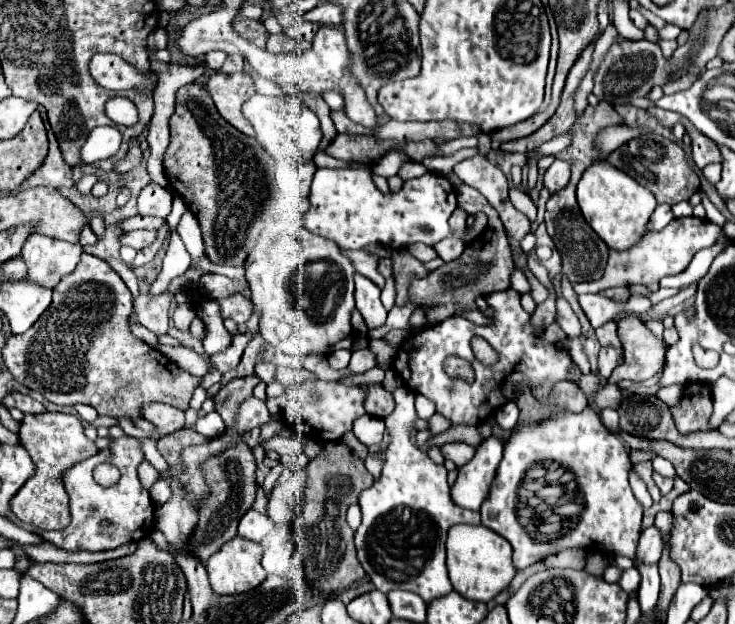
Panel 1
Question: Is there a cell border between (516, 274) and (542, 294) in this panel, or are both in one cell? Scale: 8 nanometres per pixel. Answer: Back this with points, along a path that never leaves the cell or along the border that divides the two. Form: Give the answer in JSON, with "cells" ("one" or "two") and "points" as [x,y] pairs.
{"cells":"two","points":[[524,272],[528,282],[530,283],[530,292]]}

